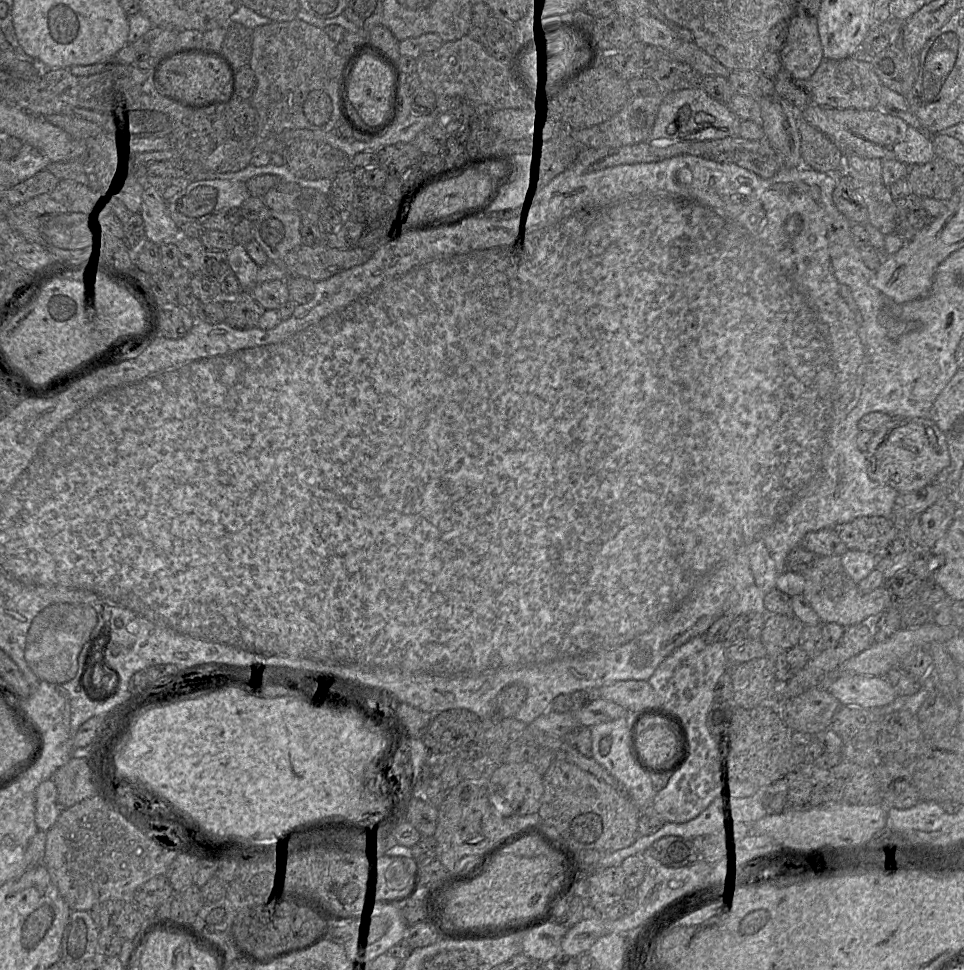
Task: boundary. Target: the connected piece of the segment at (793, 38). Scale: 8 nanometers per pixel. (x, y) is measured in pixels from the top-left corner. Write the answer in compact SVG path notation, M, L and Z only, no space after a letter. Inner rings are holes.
M793 15L789 19L786 42L779 54L783 69L791 73L797 80L809 80L824 59L816 17Z

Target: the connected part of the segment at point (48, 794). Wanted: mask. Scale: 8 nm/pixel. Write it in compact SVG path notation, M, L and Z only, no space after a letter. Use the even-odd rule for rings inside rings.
M52 779L42 782L36 790L35 821L41 831L47 832L61 813L58 793Z

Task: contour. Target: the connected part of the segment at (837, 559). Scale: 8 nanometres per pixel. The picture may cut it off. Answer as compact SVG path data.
M817 556L812 565L801 573L804 577L802 596L818 615L821 624L838 623L849 627L877 618L890 603L890 593L879 587L869 593L861 593L858 584L844 570L841 556Z

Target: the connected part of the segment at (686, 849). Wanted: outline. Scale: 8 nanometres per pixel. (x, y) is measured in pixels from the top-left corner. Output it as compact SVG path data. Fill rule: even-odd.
M664 836L651 844L649 854L666 867L683 867L700 860L692 841L677 836Z

